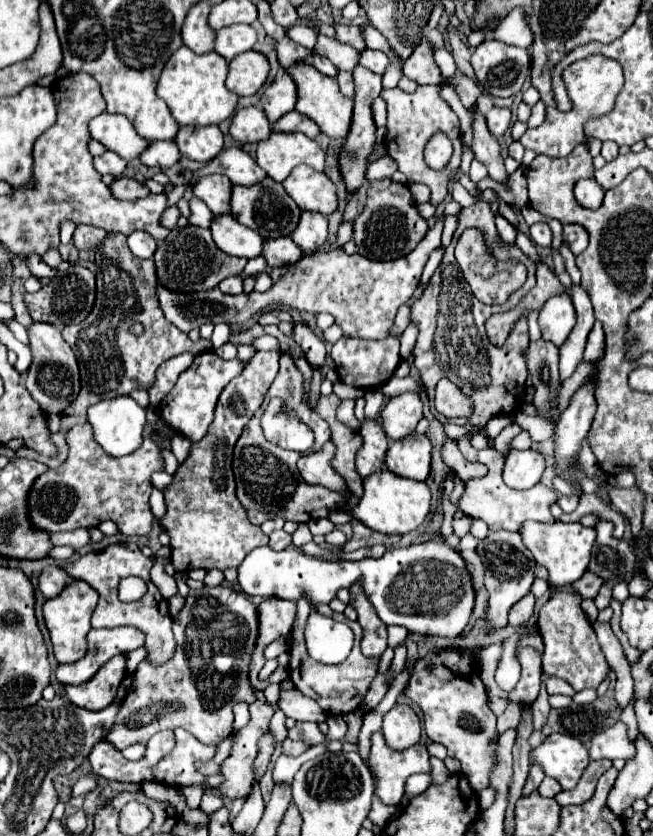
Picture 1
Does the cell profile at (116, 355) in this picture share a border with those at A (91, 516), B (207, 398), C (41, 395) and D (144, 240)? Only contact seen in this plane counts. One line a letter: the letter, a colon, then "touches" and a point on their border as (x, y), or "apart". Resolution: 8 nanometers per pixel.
A: touches (67, 445)
B: touches (203, 351)
C: touches (78, 368)
D: touches (132, 252)

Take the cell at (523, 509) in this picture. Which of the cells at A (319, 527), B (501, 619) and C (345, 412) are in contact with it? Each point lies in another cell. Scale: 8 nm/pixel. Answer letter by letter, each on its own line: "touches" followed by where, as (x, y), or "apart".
A: apart
B: touches (504, 529)
C: apart

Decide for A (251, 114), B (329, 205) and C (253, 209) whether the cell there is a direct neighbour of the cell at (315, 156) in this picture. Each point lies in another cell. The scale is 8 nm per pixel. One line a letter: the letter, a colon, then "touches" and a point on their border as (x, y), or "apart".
A: touches (267, 139)
B: touches (303, 165)
C: touches (273, 179)

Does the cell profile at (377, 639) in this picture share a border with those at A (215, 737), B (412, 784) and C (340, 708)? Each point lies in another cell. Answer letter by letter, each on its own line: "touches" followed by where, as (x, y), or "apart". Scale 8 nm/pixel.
A: apart
B: apart
C: touches (360, 642)

